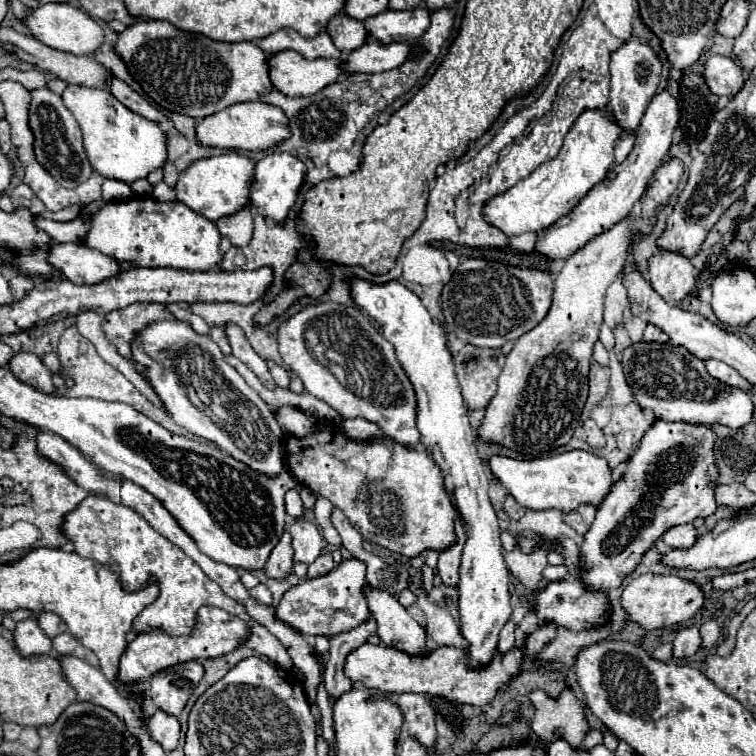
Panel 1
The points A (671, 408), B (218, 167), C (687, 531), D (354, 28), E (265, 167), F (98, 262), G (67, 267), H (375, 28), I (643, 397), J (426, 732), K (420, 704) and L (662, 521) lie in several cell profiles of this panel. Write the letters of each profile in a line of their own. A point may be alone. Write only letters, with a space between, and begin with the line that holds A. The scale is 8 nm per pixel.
A I
B
C
D
E
F G
H
J K
L

